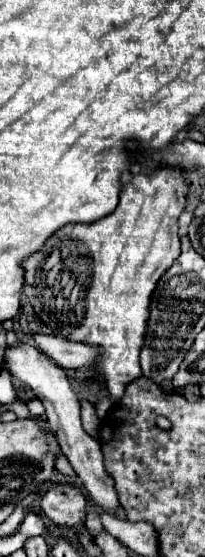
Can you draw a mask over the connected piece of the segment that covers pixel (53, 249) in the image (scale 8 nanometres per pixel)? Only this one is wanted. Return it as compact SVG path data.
M162 167L154 175L138 173L124 183L120 203L110 215L90 225L68 225L58 229L58 233L46 241L44 249L28 257L24 263L24 293L42 323L52 329L80 327L84 331L74 333L74 341L102 347L102 355L94 371L106 381L112 399L120 399L124 387L142 375L138 353L146 333L146 305L150 303L150 293L154 291L158 277L162 277L162 273L178 259L180 237L176 223L184 211L186 195L188 187L180 169Z

